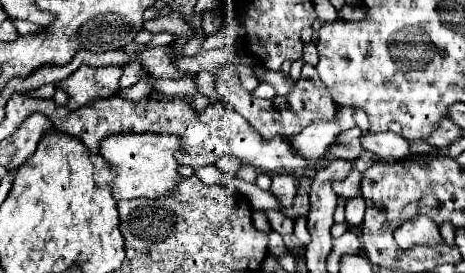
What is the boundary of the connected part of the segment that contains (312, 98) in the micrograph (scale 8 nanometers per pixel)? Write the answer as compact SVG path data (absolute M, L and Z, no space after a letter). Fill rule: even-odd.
M228 63L222 71L214 73L216 77L216 91L220 93L222 101L228 101L250 125L265 139L271 139L274 135L280 135L280 137L292 137L296 135L298 131L302 131L306 125L318 121L318 119L328 119L332 121L334 119L334 101L326 89L326 85L322 85L322 79L318 77L316 69L310 67L310 65L304 65L304 69L310 73L312 77L312 83L314 87L308 89L308 93L302 93L304 89L298 89L294 87L292 93L288 95L276 95L272 99L258 99L254 97L252 93L248 93L240 81L238 81L238 69L234 63ZM288 133L288 135L286 135Z

